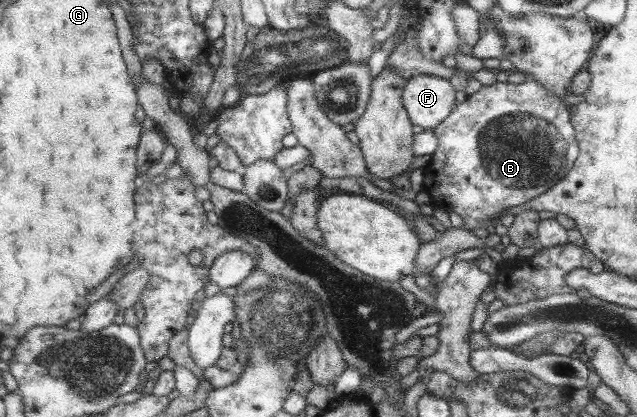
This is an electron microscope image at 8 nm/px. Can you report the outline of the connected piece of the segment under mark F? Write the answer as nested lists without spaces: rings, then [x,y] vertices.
[[[415,75],[406,81],[403,91],[403,105],[413,125],[433,129],[452,112],[453,89],[445,78]]]

